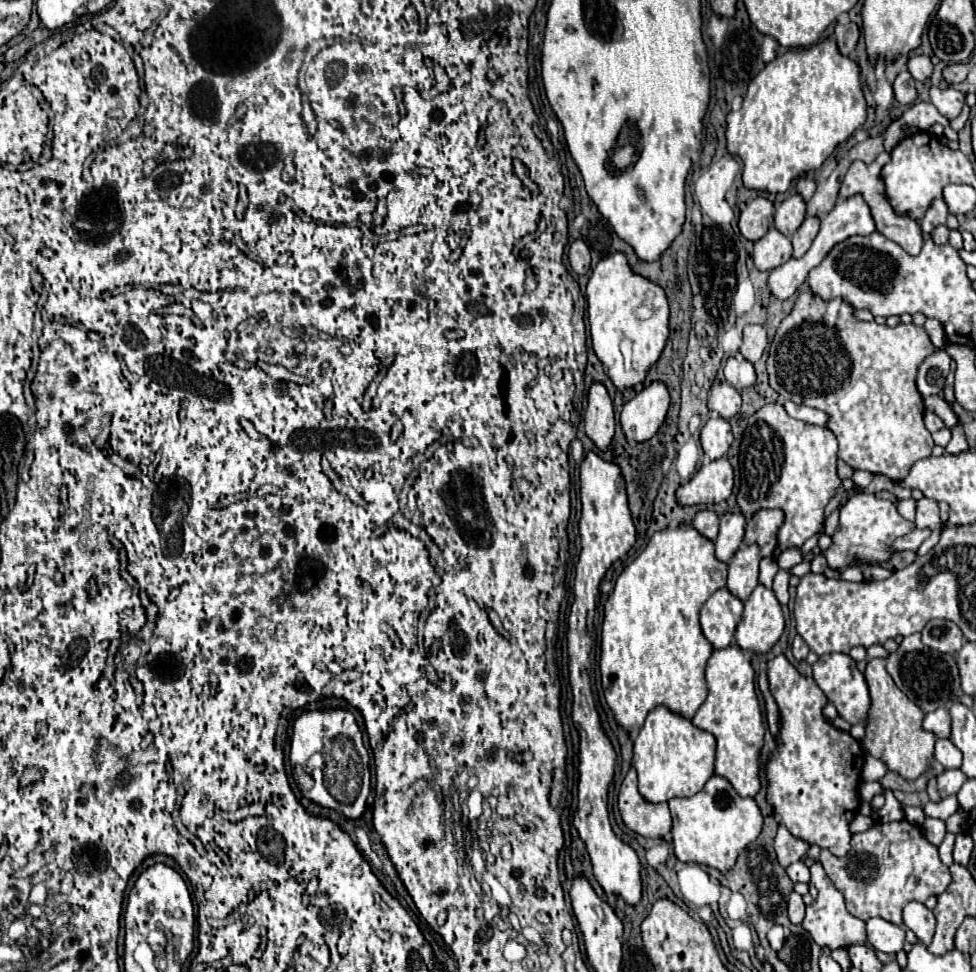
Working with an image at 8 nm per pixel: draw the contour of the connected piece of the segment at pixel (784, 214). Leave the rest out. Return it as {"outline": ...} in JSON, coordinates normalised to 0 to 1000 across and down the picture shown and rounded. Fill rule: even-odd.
{"outline":[[[810,200],[808,204],[804,204],[794,218],[794,235],[806,245],[813,243],[813,239],[821,233],[823,226],[825,226],[825,208],[821,200]]]}

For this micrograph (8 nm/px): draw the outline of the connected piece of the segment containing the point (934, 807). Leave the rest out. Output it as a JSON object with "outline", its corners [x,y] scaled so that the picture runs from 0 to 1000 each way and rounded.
{"outline":[[[972,819],[972,821],[966,821],[962,827],[956,827],[952,825],[946,833],[952,842],[962,842],[962,844],[970,844],[974,837],[978,837],[983,831],[983,825],[981,825],[981,819]]]}

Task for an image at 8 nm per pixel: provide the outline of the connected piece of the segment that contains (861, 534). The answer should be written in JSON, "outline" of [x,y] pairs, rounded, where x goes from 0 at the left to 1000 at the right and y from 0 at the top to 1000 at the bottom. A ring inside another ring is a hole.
{"outline":[[[884,506],[874,508],[860,529],[862,529],[860,543],[853,551],[851,564],[845,568],[845,574],[851,584],[901,580],[915,570],[913,562],[917,553],[927,551],[938,543],[938,539],[927,535],[911,514],[903,514],[903,512],[897,512],[894,508],[884,508]]]}

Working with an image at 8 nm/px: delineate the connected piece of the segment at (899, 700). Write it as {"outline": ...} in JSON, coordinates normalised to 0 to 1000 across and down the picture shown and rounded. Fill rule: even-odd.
{"outline":[[[894,677],[890,679],[886,689],[886,700],[892,712],[892,730],[890,730],[886,767],[888,767],[888,774],[894,780],[901,780],[903,784],[907,784],[911,792],[923,796],[927,802],[938,802],[956,788],[958,784],[956,767],[960,759],[954,753],[946,751],[944,745],[948,735],[917,706],[915,698],[907,689],[907,679],[909,677]]]}

